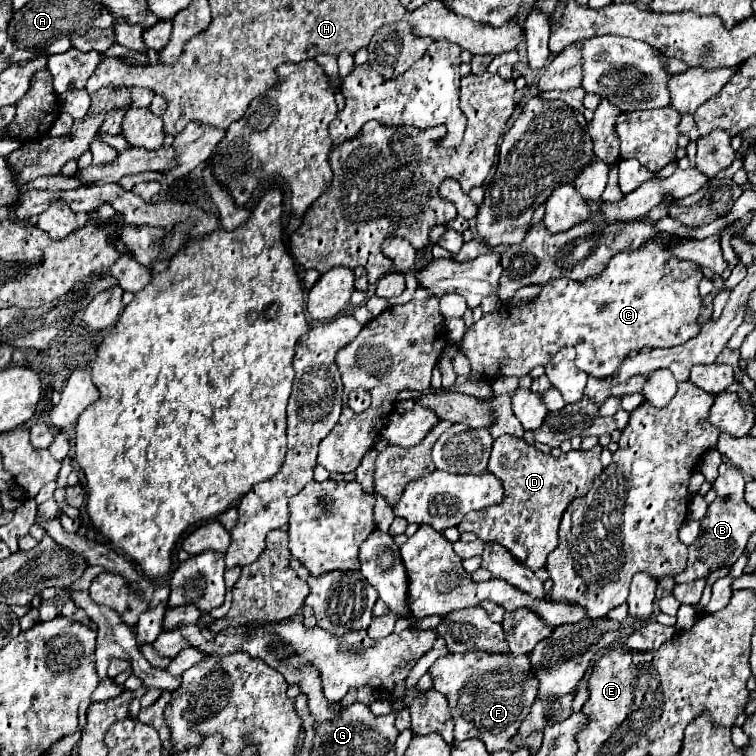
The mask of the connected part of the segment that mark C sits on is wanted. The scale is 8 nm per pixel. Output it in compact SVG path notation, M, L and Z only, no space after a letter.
M660 234L644 242L642 248L634 252L620 252L610 260L606 270L594 278L582 282L568 278L550 280L550 284L542 288L540 296L524 308L506 304L494 314L484 314L466 330L460 342L460 352L470 360L472 370L480 376L522 378L534 366L546 366L560 348L574 344L578 368L592 376L610 376L632 350L672 348L688 342L700 332L698 320L704 304L698 294L698 282L702 278L702 268L676 258L670 246L670 236Z

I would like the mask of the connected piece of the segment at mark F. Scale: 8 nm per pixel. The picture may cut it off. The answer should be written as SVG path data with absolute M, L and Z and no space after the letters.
M484 652L446 654L430 666L428 674L432 676L434 690L442 692L448 698L454 720L454 744L466 738L480 738L490 752L506 748L506 740L514 736L518 724L526 718L526 712L530 712L530 706L534 704L538 692L538 682L534 682L534 676L530 676L528 656L510 656L510 660L506 660L506 656L486 656Z

